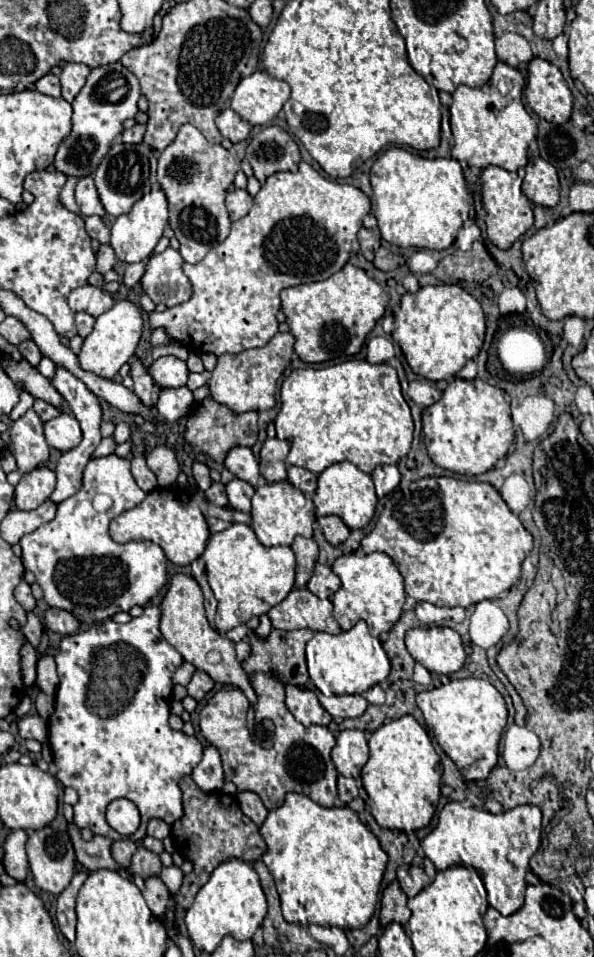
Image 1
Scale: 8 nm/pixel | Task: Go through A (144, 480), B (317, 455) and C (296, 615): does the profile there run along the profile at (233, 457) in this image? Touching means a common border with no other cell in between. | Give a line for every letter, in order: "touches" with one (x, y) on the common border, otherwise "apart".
A: apart
B: apart
C: apart

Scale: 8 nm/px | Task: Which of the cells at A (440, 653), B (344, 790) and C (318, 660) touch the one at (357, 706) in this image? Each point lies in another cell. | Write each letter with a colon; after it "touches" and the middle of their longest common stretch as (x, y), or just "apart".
A: apart
B: apart
C: touches (333, 694)

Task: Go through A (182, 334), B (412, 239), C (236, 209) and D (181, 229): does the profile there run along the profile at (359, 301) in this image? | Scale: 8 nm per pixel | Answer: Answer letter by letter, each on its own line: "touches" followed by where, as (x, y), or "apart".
A: touches (310, 282)
B: apart
C: apart
D: apart

